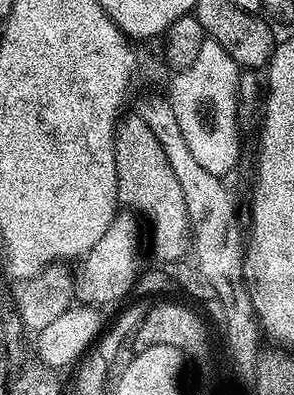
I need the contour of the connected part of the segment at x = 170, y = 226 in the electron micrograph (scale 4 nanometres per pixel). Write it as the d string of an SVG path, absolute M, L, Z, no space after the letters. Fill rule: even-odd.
M133 113L120 120L117 130L113 132L113 152L115 153L115 173L117 174L118 204L135 207L149 217L153 226L153 251L165 263L173 263L185 255L185 250L191 247L191 224L187 205L183 201L183 189L179 189L179 181L175 181L175 173L167 161L166 154L159 145L157 138L151 133L139 113Z

